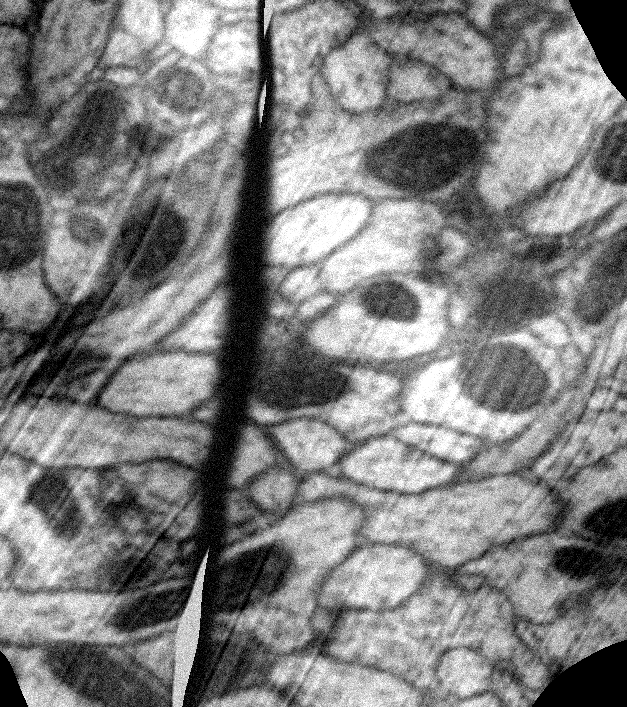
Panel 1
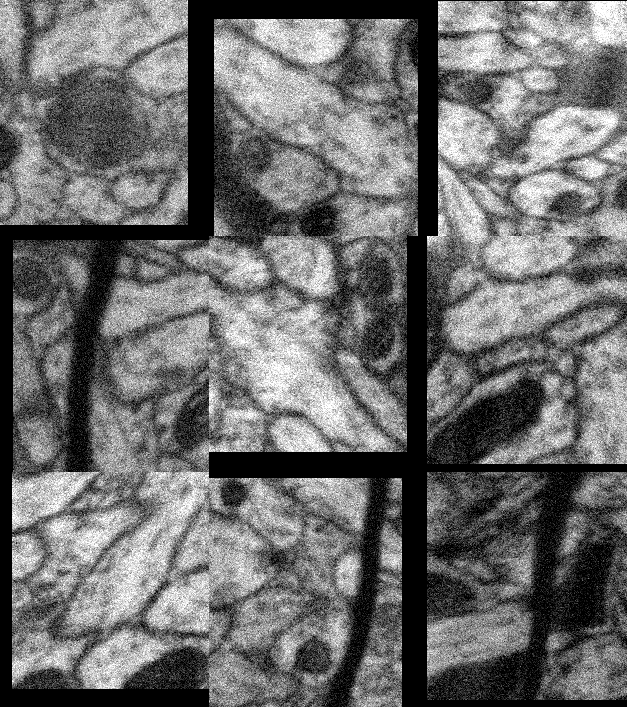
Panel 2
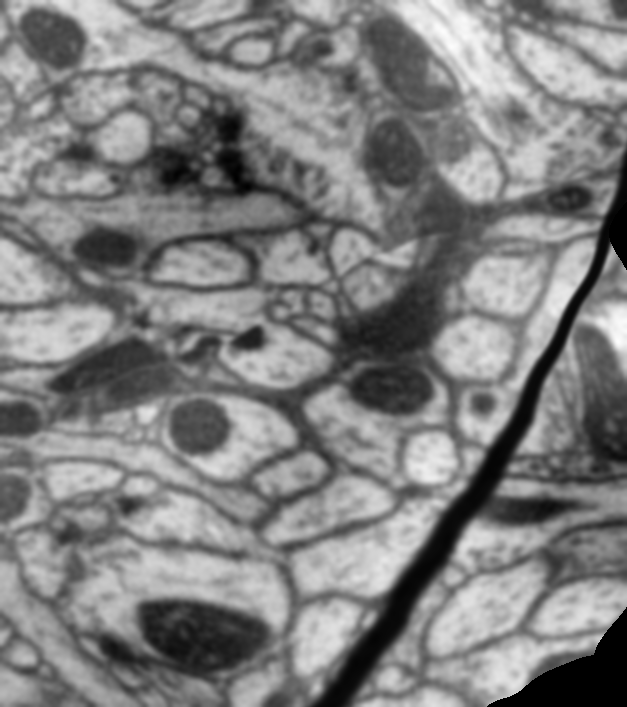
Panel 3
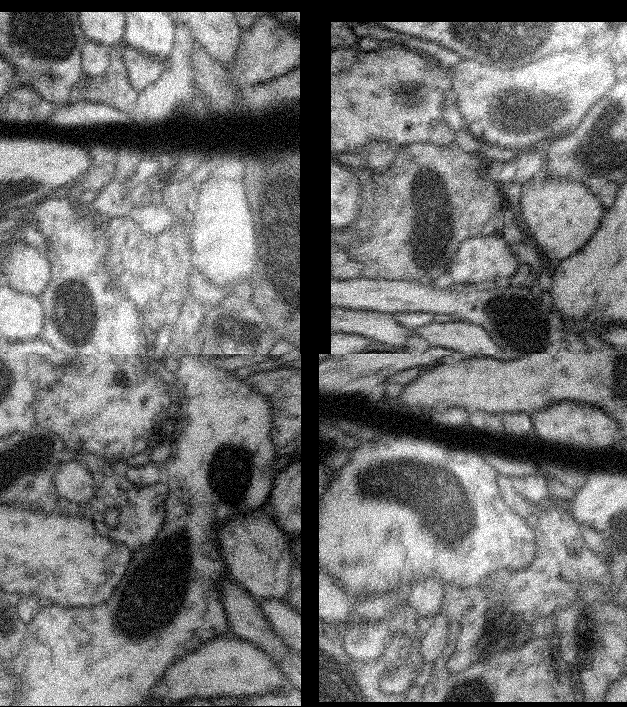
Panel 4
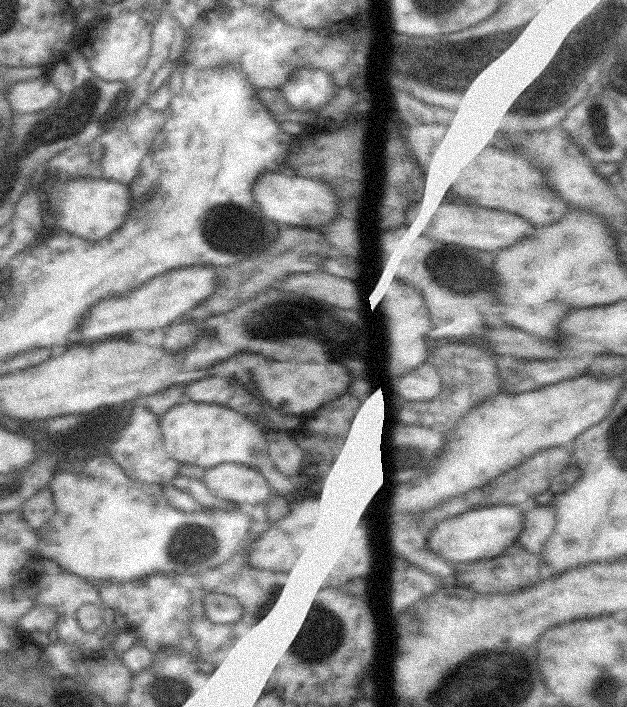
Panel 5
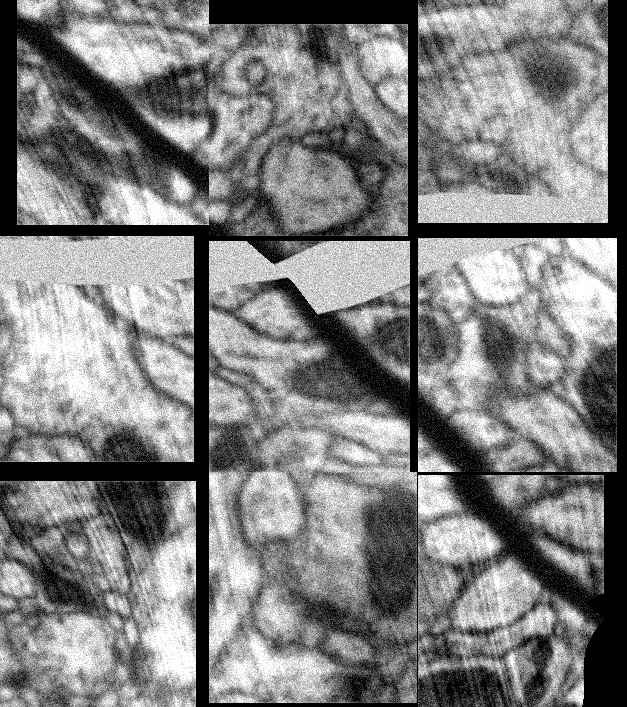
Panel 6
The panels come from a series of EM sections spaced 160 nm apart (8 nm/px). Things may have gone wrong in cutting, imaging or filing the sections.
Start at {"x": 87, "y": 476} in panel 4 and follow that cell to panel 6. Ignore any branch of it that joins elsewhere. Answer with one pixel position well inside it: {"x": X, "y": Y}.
{"x": 15, "y": 580}

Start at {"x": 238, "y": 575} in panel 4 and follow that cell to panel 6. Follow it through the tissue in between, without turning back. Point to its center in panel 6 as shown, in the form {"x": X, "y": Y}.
{"x": 271, "y": 500}

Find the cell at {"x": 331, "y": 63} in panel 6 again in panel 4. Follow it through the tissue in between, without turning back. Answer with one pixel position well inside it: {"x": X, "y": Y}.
{"x": 566, "y": 564}

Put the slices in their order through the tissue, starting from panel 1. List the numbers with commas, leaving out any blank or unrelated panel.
1, 3, 2, 5, 6, 4

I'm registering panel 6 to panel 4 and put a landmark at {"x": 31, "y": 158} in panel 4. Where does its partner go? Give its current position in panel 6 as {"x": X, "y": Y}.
{"x": 343, "y": 208}

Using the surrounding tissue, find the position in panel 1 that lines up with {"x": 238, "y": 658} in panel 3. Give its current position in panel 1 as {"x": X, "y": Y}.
{"x": 593, "y": 539}

